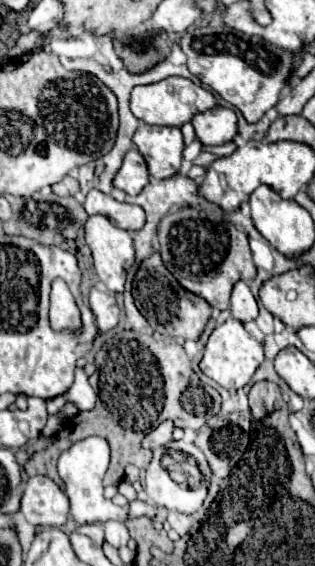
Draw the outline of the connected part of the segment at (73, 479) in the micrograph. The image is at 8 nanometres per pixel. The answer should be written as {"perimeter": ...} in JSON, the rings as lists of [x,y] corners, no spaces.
{"perimeter":[[[86,437],[76,441],[70,449],[62,451],[58,459],[58,473],[62,481],[66,483],[66,495],[70,499],[70,515],[76,523],[106,523],[110,519],[114,521],[124,521],[126,519],[126,509],[116,507],[110,499],[104,497],[104,473],[110,463],[110,445],[104,437]]]}

